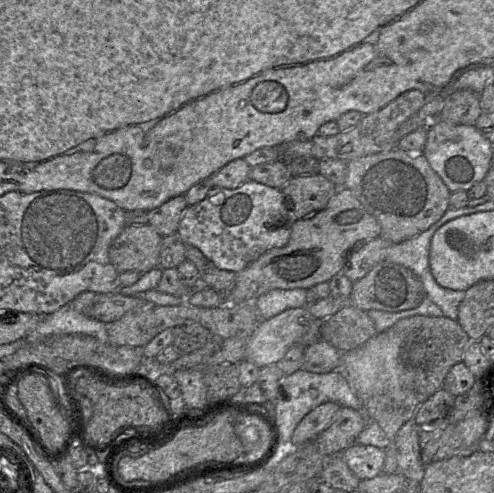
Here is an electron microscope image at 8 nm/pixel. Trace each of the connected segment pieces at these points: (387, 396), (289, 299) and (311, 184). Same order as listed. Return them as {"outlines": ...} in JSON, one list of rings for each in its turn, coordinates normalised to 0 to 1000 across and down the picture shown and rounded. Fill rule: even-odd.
{"outlines":[[[[848,639],[824,643],[802,653],[794,669],[802,673],[816,692],[810,787],[796,787],[777,799],[733,809],[733,836],[743,846],[743,852],[761,856],[787,892],[787,901],[779,911],[781,929],[773,953],[775,961],[806,961],[802,911],[802,884],[806,874],[826,852],[836,848],[844,828],[858,813],[895,787],[905,757],[915,742],[935,734],[939,712],[953,694],[953,688],[931,657],[923,649],[915,649],[901,641],[874,643]]],[[[553,586],[516,609],[530,649],[547,647],[583,627],[617,621],[623,586]]],[[[623,353],[589,359],[569,385],[577,418],[589,420],[593,446],[603,446],[656,424],[684,381],[650,353]]]]}

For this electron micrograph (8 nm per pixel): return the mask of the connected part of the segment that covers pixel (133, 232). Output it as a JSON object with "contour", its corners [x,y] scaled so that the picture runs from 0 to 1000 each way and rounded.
{"contour":[[[300,452],[255,456],[223,497],[223,531],[239,554],[291,556],[322,542],[328,485]]]}

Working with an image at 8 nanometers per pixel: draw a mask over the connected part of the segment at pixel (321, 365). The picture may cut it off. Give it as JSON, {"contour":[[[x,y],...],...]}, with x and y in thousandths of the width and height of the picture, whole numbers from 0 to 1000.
{"contour":[[[644,690],[619,704],[611,748],[642,759],[666,757],[684,746],[690,722],[678,704]]]}

